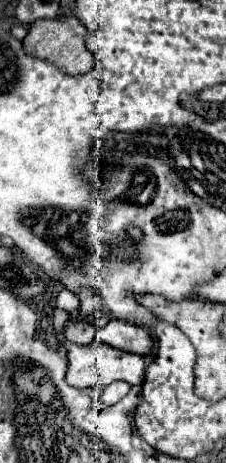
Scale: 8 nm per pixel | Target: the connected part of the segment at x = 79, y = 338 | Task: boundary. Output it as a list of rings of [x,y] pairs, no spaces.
[[[68,319],[66,327],[64,327],[64,337],[70,339],[72,343],[78,345],[90,345],[96,337],[96,329],[88,323],[88,321],[76,321],[76,319]]]

